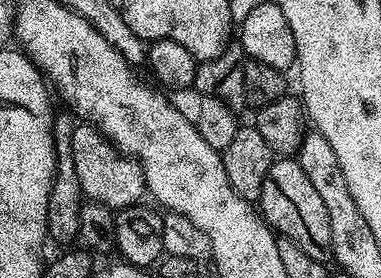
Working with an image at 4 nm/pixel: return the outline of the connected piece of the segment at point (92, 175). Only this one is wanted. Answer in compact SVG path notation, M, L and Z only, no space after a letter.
M75 123L72 130L72 163L76 166L76 178L80 178L82 194L87 201L117 210L137 204L147 195L146 179L137 160L119 152L93 124Z

